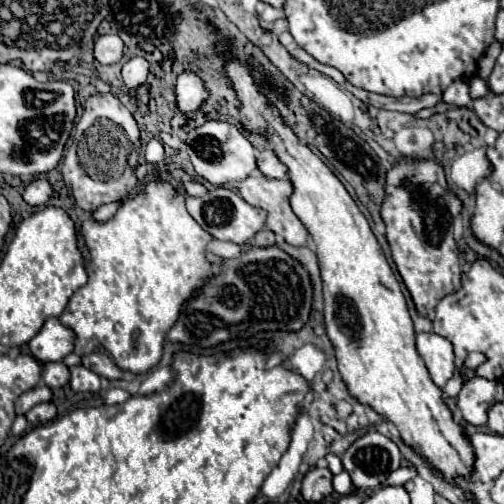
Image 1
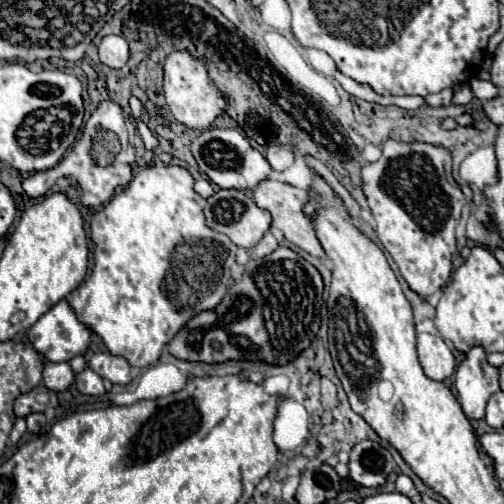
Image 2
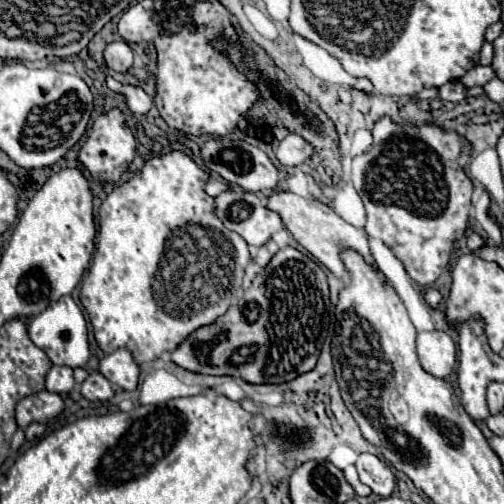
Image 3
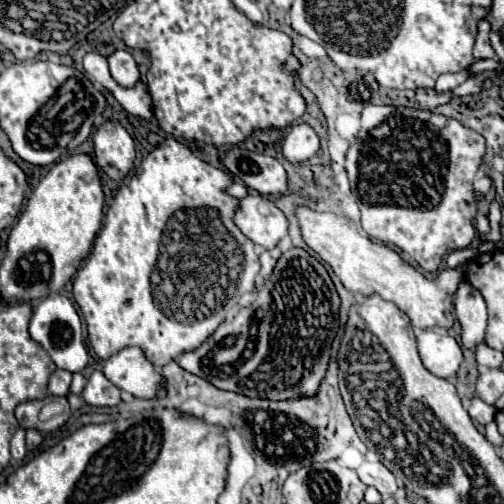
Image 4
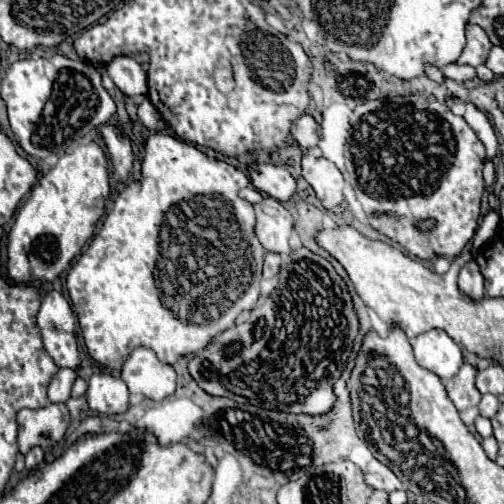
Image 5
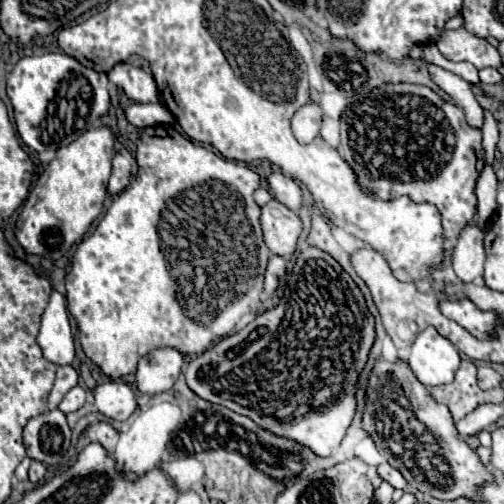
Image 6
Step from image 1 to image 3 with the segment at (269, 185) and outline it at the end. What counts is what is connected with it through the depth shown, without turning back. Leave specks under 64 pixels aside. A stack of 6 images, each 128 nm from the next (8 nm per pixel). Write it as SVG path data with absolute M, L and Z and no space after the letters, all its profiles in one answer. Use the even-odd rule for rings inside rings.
M272 190L266 198L266 206L280 214L284 226L292 232L294 240L304 246L320 264L324 264L336 278L344 278L346 276L346 268L340 260L340 248L352 248L356 252L360 252L368 264L374 264L374 258L370 256L368 250L368 238L364 234L362 228L356 228L352 224L348 224L346 220L342 220L328 204L320 202L320 200L310 200L292 192L276 192Z

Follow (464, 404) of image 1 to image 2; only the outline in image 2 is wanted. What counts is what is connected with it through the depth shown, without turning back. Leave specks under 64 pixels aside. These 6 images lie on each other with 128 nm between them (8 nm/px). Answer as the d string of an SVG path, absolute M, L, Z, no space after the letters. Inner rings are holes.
M472 348L458 366L456 390L464 414L472 420L482 420L488 398L500 390L498 368L486 364L486 352L482 348Z

